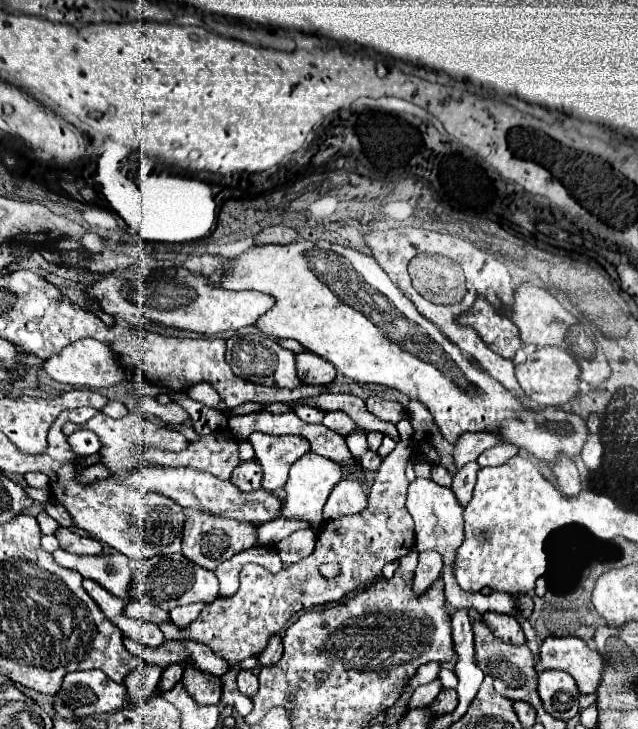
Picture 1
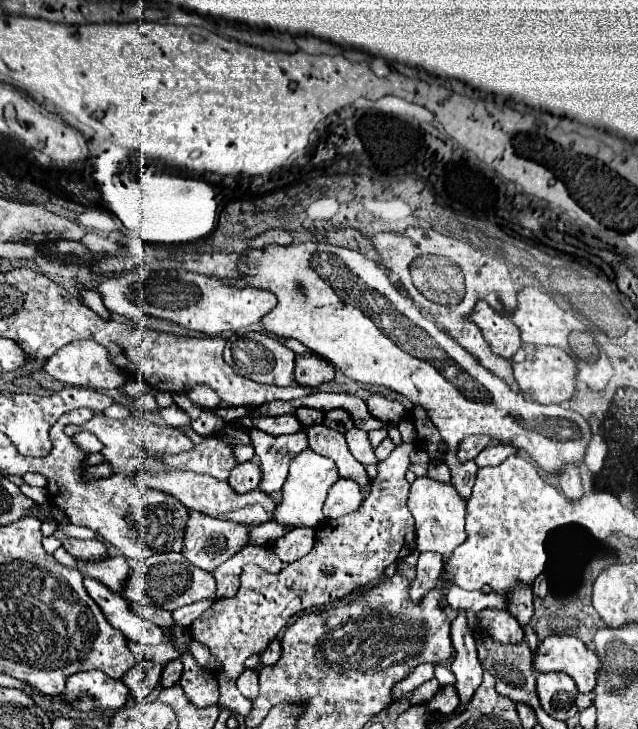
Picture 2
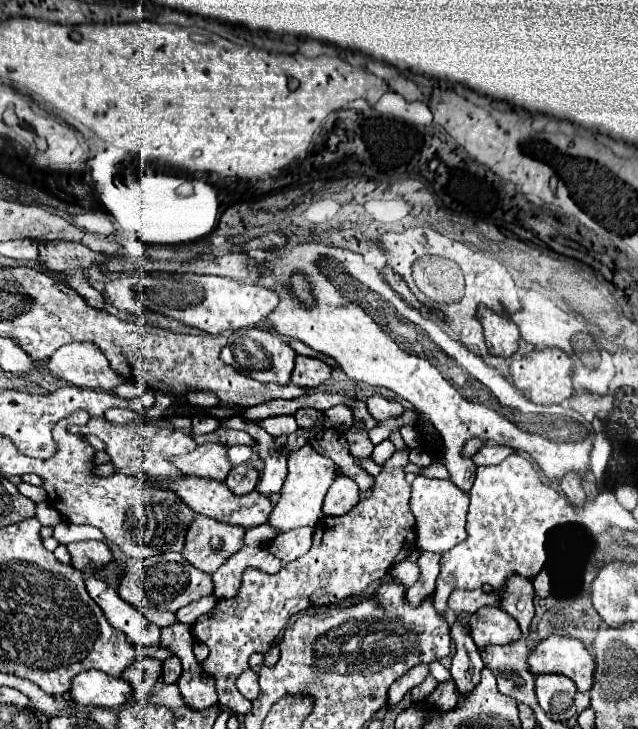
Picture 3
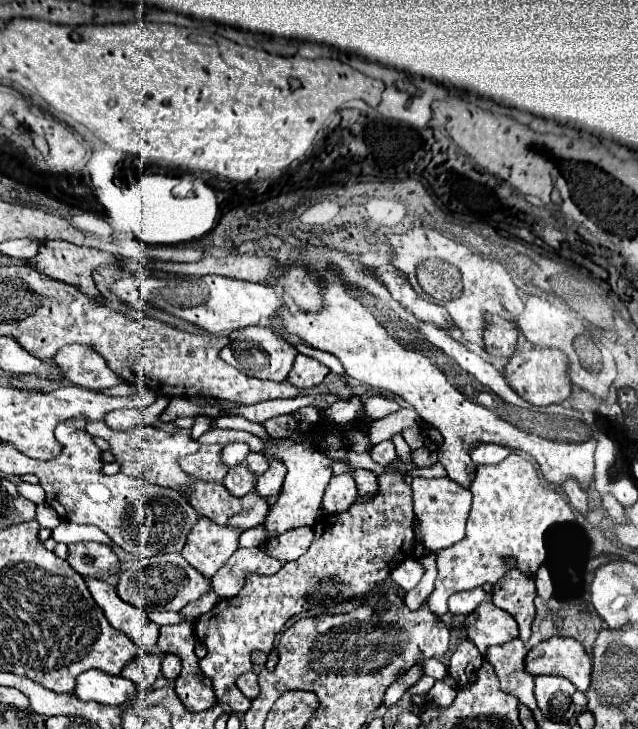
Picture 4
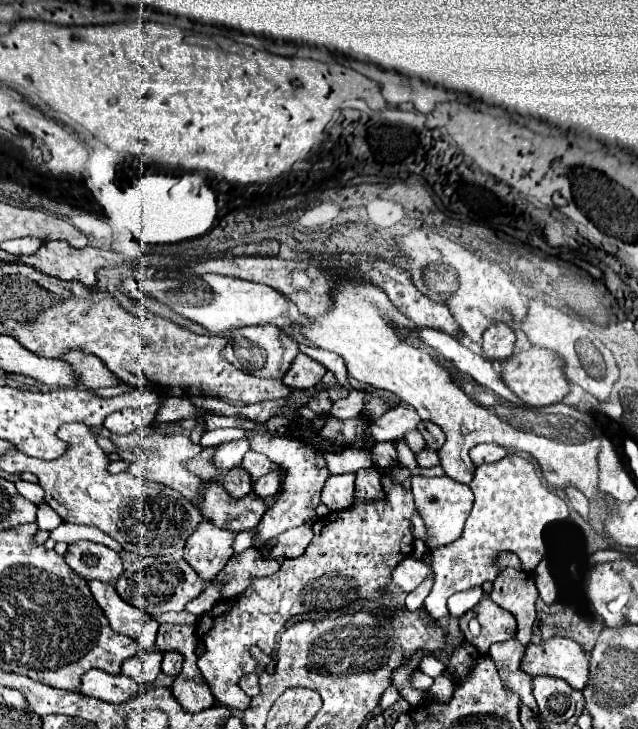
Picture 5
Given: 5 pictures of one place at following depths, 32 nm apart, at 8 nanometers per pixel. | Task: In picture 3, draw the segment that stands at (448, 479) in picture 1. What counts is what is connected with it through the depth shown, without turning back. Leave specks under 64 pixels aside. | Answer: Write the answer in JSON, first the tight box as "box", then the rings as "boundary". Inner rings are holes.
{"box":[422,461,449,479],"boundary":[[[434,461],[430,466],[423,468],[422,473],[423,476],[427,478],[436,478],[436,479],[449,479],[449,473],[444,466],[439,461]]]}

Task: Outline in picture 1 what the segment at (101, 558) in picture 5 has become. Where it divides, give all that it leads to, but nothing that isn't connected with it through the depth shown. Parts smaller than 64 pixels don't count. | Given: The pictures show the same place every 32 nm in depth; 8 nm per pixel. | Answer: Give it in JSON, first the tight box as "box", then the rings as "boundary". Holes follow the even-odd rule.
{"box":[54,528,102,554],"boundary":[[[58,528],[54,532],[54,536],[58,538],[60,548],[64,548],[72,554],[102,554],[102,544],[98,540],[78,536],[76,532],[72,532],[68,528]]]}

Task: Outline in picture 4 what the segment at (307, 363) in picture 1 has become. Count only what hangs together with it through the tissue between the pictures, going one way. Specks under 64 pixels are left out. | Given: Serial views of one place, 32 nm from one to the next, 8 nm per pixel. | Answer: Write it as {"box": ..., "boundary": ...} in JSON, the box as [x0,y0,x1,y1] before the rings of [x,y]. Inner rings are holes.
{"box":[288,354,330,388],"boundary":[[[298,354],[294,360],[294,368],[288,376],[288,382],[298,388],[314,388],[328,376],[328,372],[330,370],[322,362],[308,358],[304,354]]]}

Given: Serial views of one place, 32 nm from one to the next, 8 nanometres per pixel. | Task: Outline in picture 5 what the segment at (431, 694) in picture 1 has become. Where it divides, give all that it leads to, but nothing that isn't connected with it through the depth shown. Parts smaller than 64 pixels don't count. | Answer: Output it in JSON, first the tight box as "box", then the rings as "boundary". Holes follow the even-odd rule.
{"box":[412,670,434,690],"boundary":[[[420,670],[414,672],[414,682],[412,682],[412,686],[414,686],[416,690],[428,690],[432,684],[434,684],[434,680],[432,680],[430,676],[426,676],[426,674],[420,672]]]}

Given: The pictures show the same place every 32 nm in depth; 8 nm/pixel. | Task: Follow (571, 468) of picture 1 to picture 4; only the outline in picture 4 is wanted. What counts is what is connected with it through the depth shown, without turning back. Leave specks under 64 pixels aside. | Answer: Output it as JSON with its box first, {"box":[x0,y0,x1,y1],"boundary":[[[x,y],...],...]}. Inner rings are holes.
{"box":[562,480,588,512],"boundary":[[[566,480],[566,482],[562,484],[562,490],[564,490],[564,494],[568,496],[570,504],[572,504],[578,512],[586,512],[586,508],[588,508],[588,496],[586,496],[586,492],[576,484],[576,480]]]}

